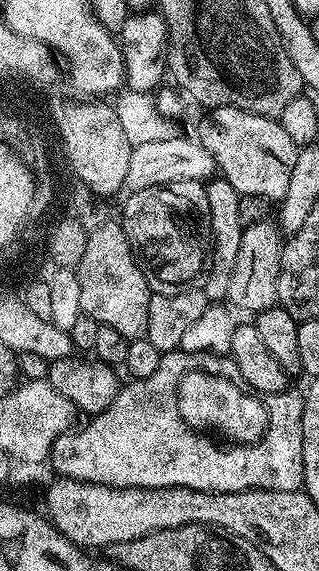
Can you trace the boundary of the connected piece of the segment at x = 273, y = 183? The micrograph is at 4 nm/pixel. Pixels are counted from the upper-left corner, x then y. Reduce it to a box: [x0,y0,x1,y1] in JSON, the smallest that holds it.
[196,107,299,203]

